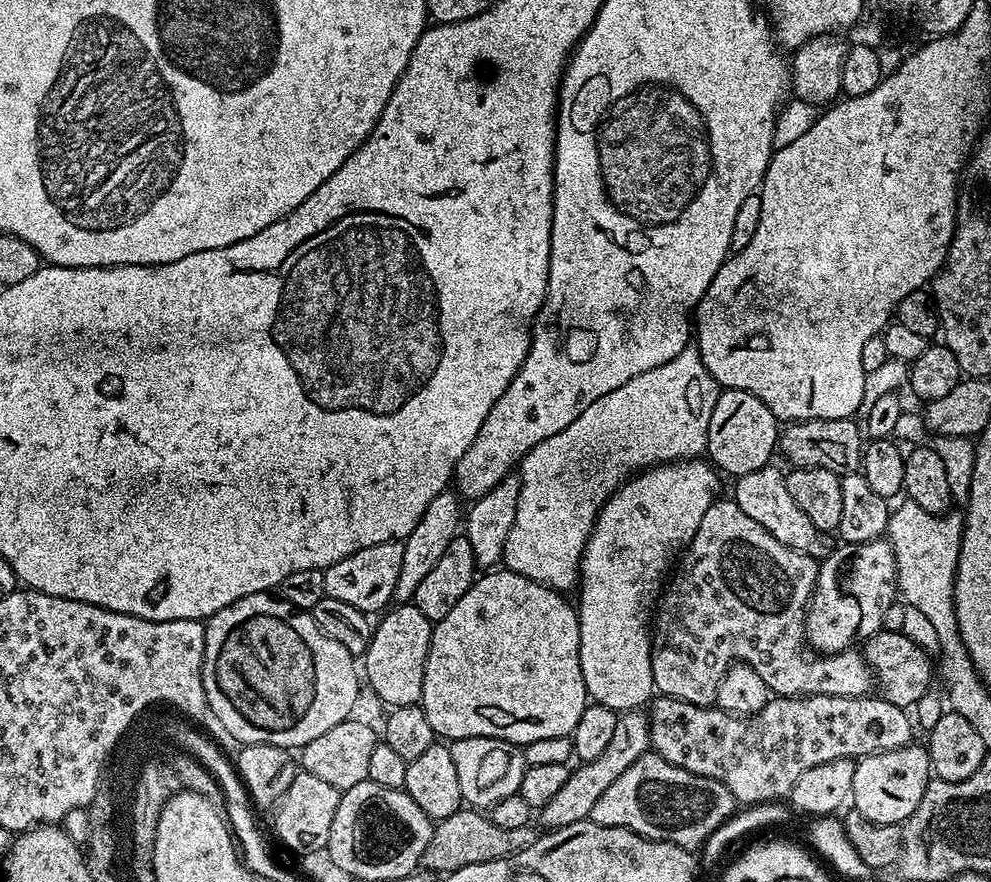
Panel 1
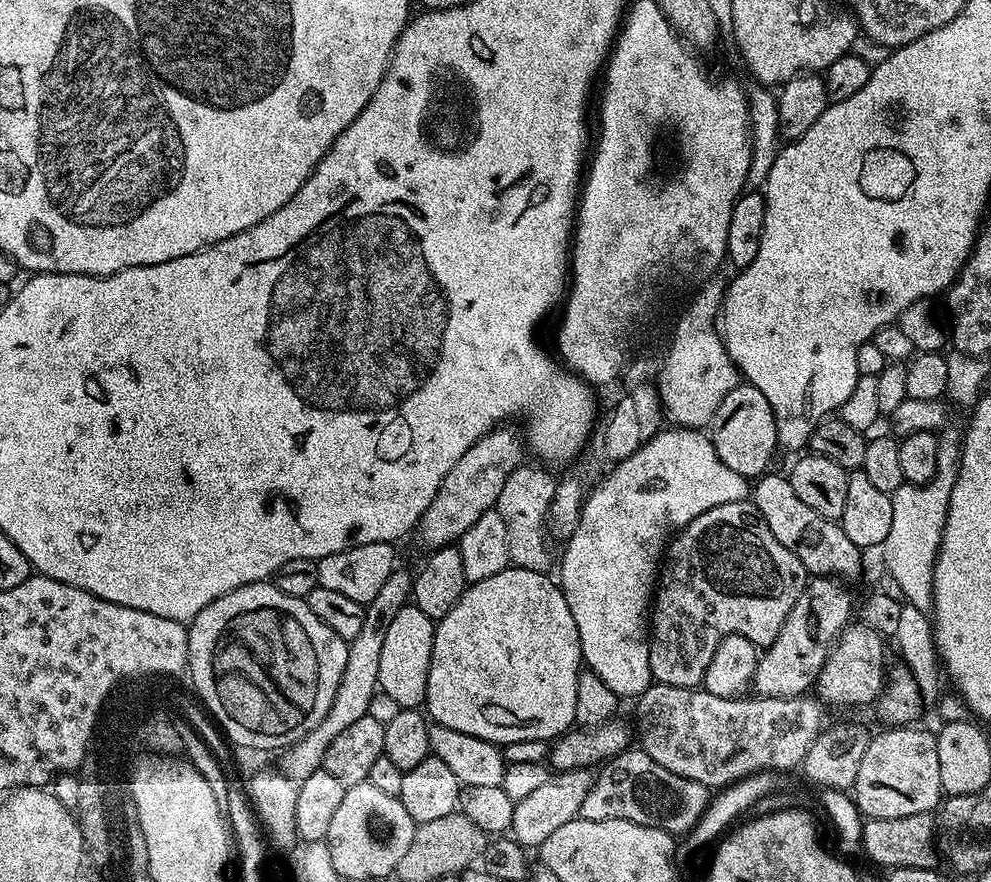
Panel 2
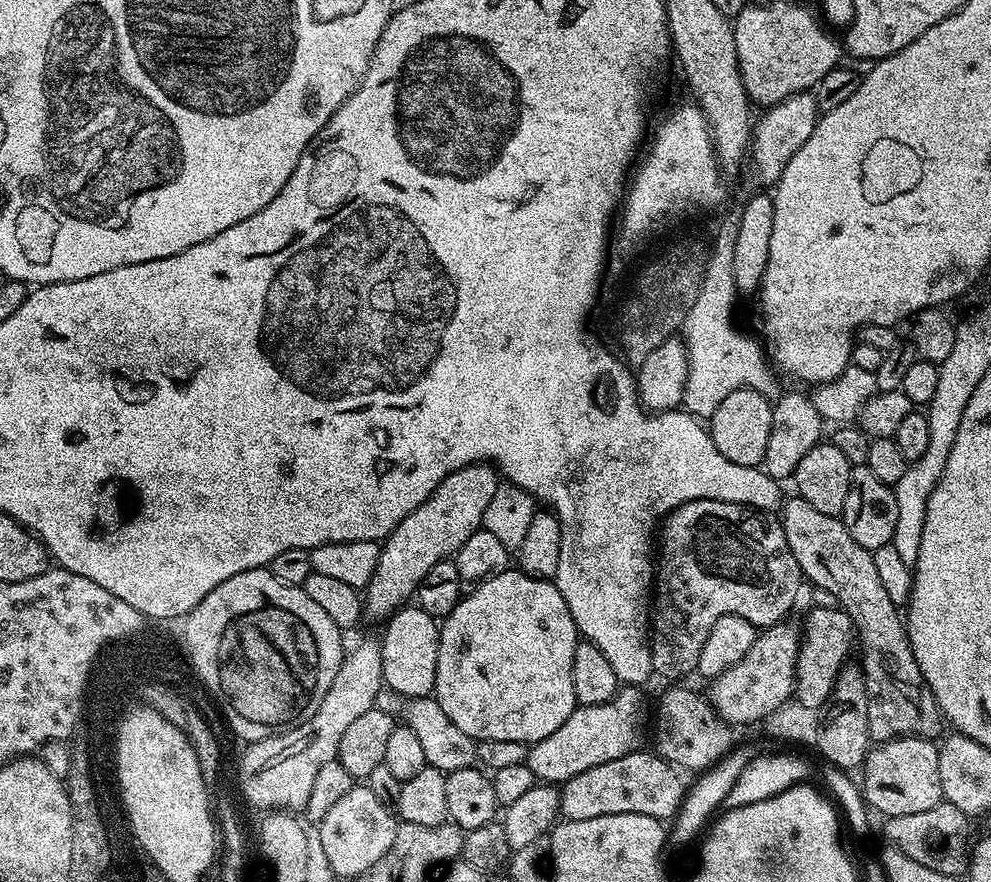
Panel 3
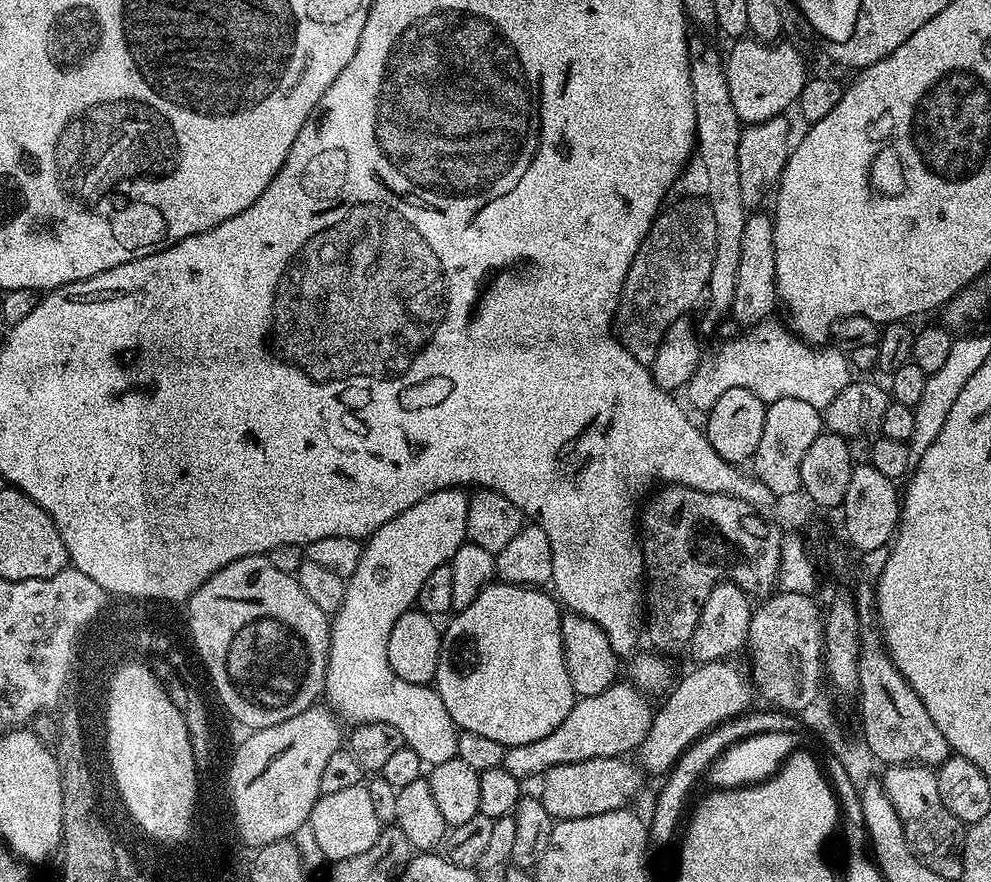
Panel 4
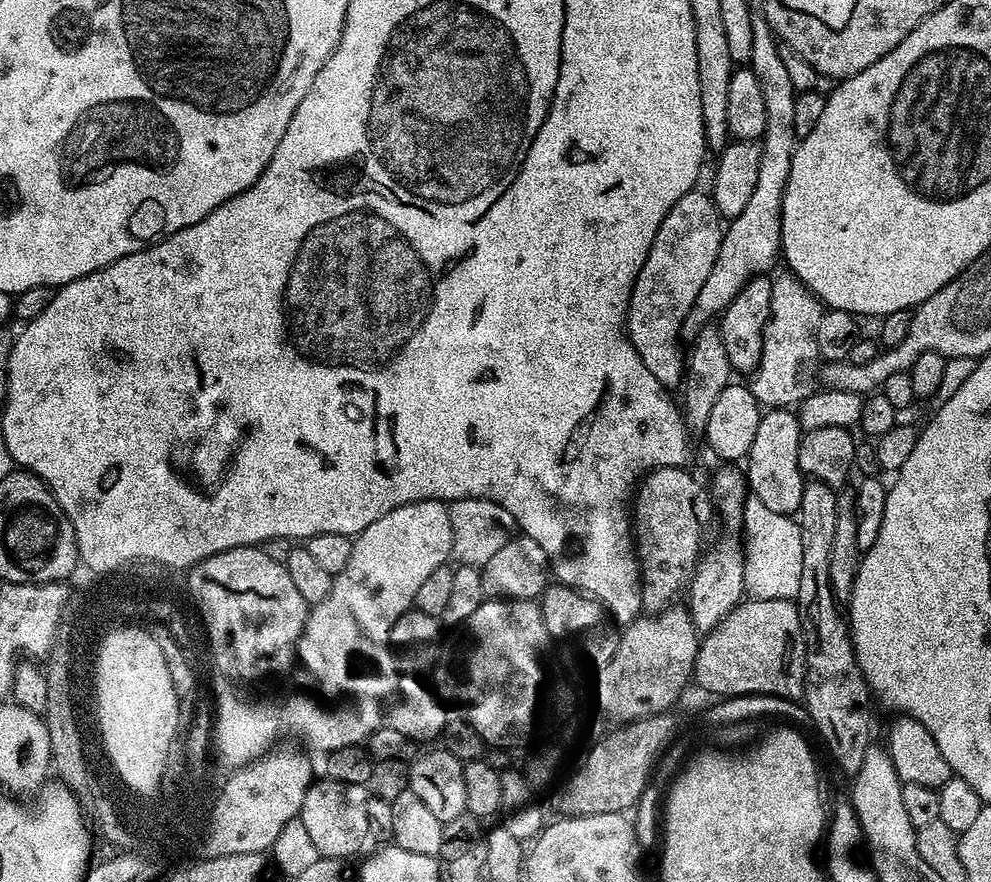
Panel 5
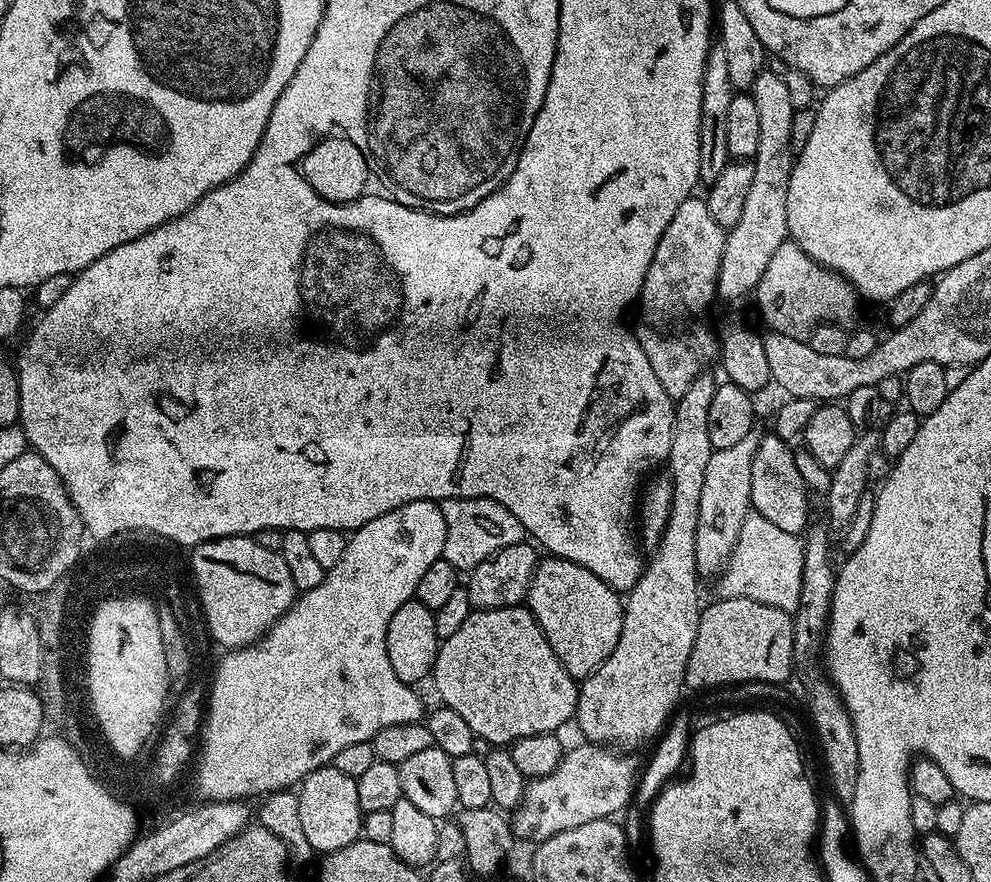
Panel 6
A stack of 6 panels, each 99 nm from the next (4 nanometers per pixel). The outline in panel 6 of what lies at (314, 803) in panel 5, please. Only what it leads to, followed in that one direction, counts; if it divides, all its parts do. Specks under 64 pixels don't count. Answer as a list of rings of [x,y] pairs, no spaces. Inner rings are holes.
[[[325,766],[314,770],[305,780],[300,781],[296,797],[298,798],[298,819],[302,821],[302,831],[310,841],[313,853],[327,854],[340,850],[342,846],[350,846],[362,836],[362,813],[358,802],[357,777],[342,774],[342,770]]]

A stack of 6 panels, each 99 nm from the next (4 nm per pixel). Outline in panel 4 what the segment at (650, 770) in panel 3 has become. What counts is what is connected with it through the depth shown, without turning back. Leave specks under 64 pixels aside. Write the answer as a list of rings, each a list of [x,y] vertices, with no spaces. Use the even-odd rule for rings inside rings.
[[[618,756],[586,758],[546,769],[539,781],[538,799],[556,822],[628,808],[631,800],[643,790],[646,779],[639,763],[632,761],[631,764],[628,760]]]

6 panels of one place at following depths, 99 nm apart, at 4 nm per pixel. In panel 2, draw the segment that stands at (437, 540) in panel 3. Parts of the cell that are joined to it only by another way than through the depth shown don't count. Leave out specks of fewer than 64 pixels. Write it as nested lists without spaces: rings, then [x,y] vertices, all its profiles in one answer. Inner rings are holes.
[[[497,426],[478,438],[478,442],[474,442],[474,446],[470,446],[470,450],[458,458],[450,474],[442,478],[438,494],[434,494],[418,525],[420,540],[425,544],[425,549],[435,550],[455,545],[460,536],[466,534],[466,530],[470,530],[478,518],[482,518],[482,514],[495,509],[506,478],[515,468],[520,467],[526,456],[526,444],[521,433],[519,436],[514,429],[508,427],[512,426]]]

